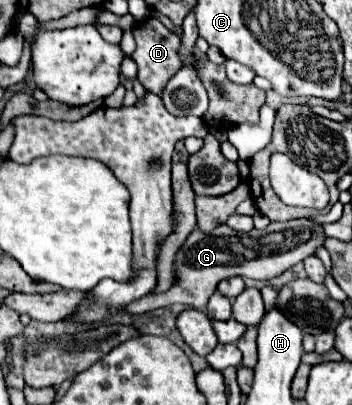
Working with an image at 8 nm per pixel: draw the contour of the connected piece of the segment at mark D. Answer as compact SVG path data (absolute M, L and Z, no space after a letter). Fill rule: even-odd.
M147 18L147 20L139 22L133 28L133 36L135 36L135 42L137 42L137 48L133 52L133 60L139 66L137 78L147 90L159 94L161 88L167 84L167 80L177 74L177 68L183 68L183 60L181 60L181 54L179 54L181 36L177 32L165 28L157 18Z

